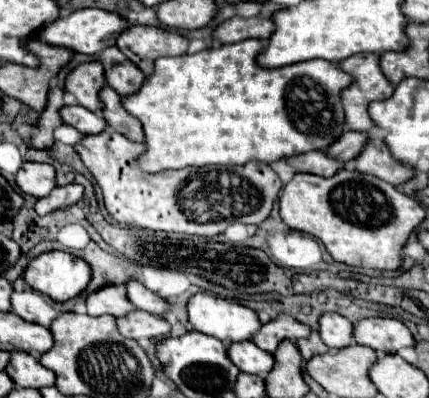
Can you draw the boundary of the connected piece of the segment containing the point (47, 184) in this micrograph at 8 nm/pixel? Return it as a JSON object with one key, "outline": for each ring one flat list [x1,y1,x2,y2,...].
{"outline":[[24,163,16,173,18,187,32,197,44,197,56,187,56,171,48,163]]}

